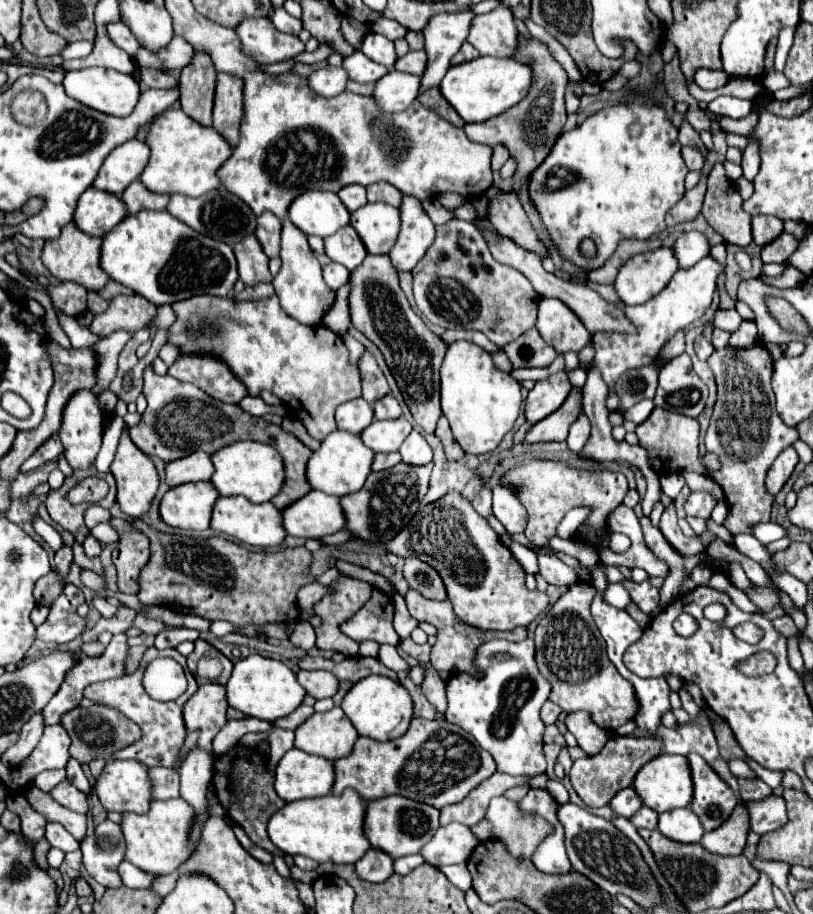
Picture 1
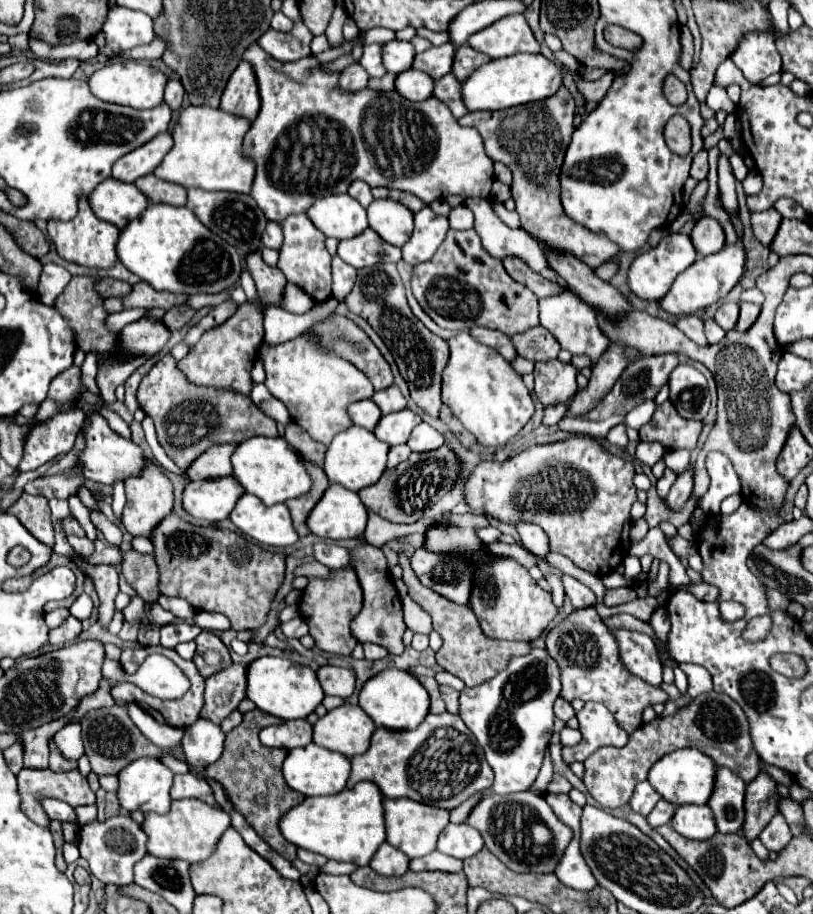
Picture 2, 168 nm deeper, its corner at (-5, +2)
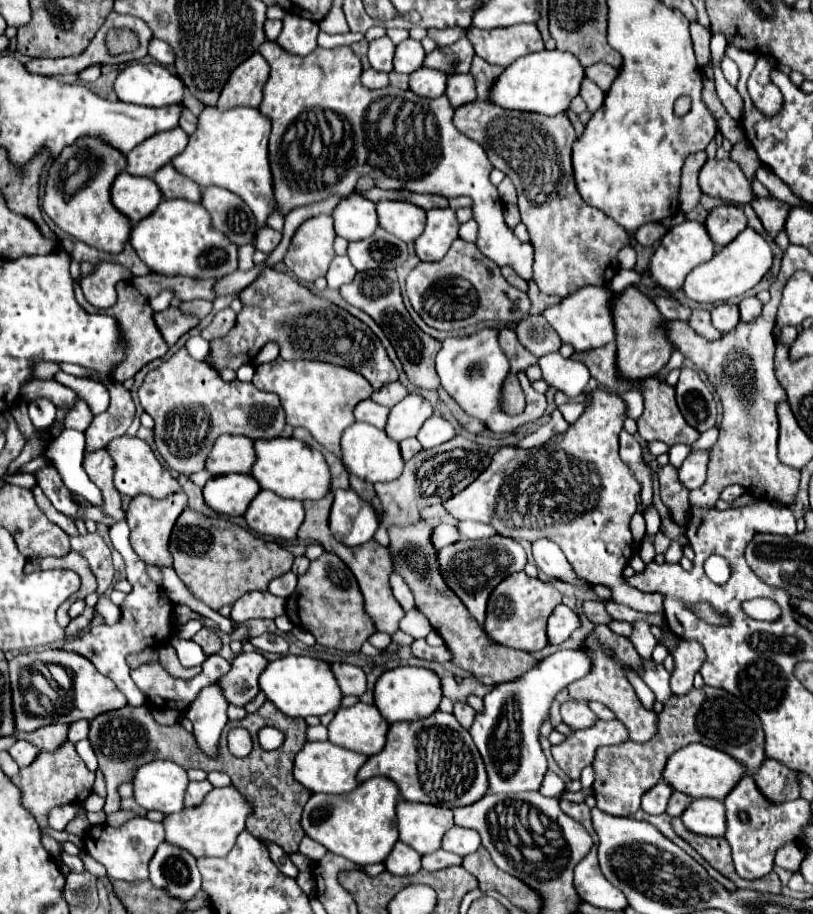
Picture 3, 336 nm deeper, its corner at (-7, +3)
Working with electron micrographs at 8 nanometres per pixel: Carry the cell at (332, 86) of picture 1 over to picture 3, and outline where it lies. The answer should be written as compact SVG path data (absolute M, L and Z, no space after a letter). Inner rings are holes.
M370 68L370 70L364 70L360 78L362 78L362 84L366 88L384 88L384 86L388 86L388 74L386 72L374 72Z

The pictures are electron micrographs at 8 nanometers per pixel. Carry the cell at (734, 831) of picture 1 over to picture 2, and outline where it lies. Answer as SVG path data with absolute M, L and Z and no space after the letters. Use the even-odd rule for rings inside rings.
M760 771L760 775L746 787L746 821L742 833L748 841L756 839L768 821L780 811L780 793L776 789L776 781L768 777L768 773Z

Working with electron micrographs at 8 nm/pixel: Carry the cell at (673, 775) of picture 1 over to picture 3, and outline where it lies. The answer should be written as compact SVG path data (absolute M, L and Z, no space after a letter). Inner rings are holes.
M688 744L674 752L662 772L662 780L670 784L674 790L684 792L690 798L716 798L724 800L726 794L734 788L734 784L744 776L742 764L738 764L732 756L714 750L704 744Z

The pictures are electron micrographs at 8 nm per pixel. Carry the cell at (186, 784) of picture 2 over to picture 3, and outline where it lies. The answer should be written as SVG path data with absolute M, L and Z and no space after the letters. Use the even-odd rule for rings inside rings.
M208 780L202 782L190 782L186 788L186 796L184 796L184 804L186 806L198 806L198 802L202 802L202 798L212 790L212 784Z

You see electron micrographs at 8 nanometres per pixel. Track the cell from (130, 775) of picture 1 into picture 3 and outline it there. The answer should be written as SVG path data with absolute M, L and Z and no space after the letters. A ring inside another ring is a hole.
M152 760L134 774L134 800L144 810L160 810L164 814L184 808L184 790L188 784L186 770L170 760Z

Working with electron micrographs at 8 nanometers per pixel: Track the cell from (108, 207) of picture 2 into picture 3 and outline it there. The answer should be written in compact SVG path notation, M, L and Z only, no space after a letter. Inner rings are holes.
M120 172L110 188L112 204L118 212L122 212L132 224L140 222L146 214L156 210L156 204L162 200L158 186L150 178L130 176Z

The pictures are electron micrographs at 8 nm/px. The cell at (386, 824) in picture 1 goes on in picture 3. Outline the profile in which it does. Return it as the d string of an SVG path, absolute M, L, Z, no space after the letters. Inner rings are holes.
M400 800L396 804L396 824L398 824L400 840L404 844L412 846L418 854L430 854L440 848L440 840L442 840L444 832L448 832L454 826L454 820L452 820L452 810L448 810L448 808Z

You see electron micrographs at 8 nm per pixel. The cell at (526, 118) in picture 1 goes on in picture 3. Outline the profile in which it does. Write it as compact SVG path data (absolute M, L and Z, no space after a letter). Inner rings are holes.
M476 100L474 104L466 104L454 112L454 126L466 134L468 138L476 140L494 168L502 170L506 176L512 178L512 184L518 190L518 208L522 222L528 228L530 242L534 244L534 280L544 294L556 294L560 298L588 286L598 284L606 286L614 274L618 272L618 252L630 244L630 236L614 224L606 214L588 206L576 190L574 174L572 174L572 142L576 140L576 132L572 122L568 120L566 112L558 112L556 116L544 116L536 112L518 112L518 110L504 110L496 104Z

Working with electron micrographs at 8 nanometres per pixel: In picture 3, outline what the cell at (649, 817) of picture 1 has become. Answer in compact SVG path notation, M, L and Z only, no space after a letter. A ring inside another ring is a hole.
M672 792L672 796L670 796L670 800L668 800L668 808L666 808L666 814L668 816L672 816L672 818L678 818L684 810L686 810L686 806L690 804L690 796L686 796L686 794L682 794L682 792Z

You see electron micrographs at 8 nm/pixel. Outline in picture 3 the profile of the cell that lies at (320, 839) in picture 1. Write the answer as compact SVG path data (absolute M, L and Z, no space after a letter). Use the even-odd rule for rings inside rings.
M370 778L348 794L312 794L302 812L306 836L324 844L332 854L344 856L356 864L384 862L398 840L394 806L400 800L396 784L388 778Z

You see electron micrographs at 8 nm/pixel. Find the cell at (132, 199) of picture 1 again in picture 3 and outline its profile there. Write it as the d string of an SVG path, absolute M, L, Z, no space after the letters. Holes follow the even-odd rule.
M172 164L162 166L152 180L158 184L164 198L186 198L190 202L200 202L200 186L178 174Z

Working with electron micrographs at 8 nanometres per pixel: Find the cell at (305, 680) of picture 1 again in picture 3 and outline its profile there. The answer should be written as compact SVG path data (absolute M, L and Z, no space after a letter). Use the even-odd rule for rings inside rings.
M332 664L332 672L336 676L336 682L342 690L342 694L354 694L354 696L362 696L366 692L366 674L360 666L354 664Z

